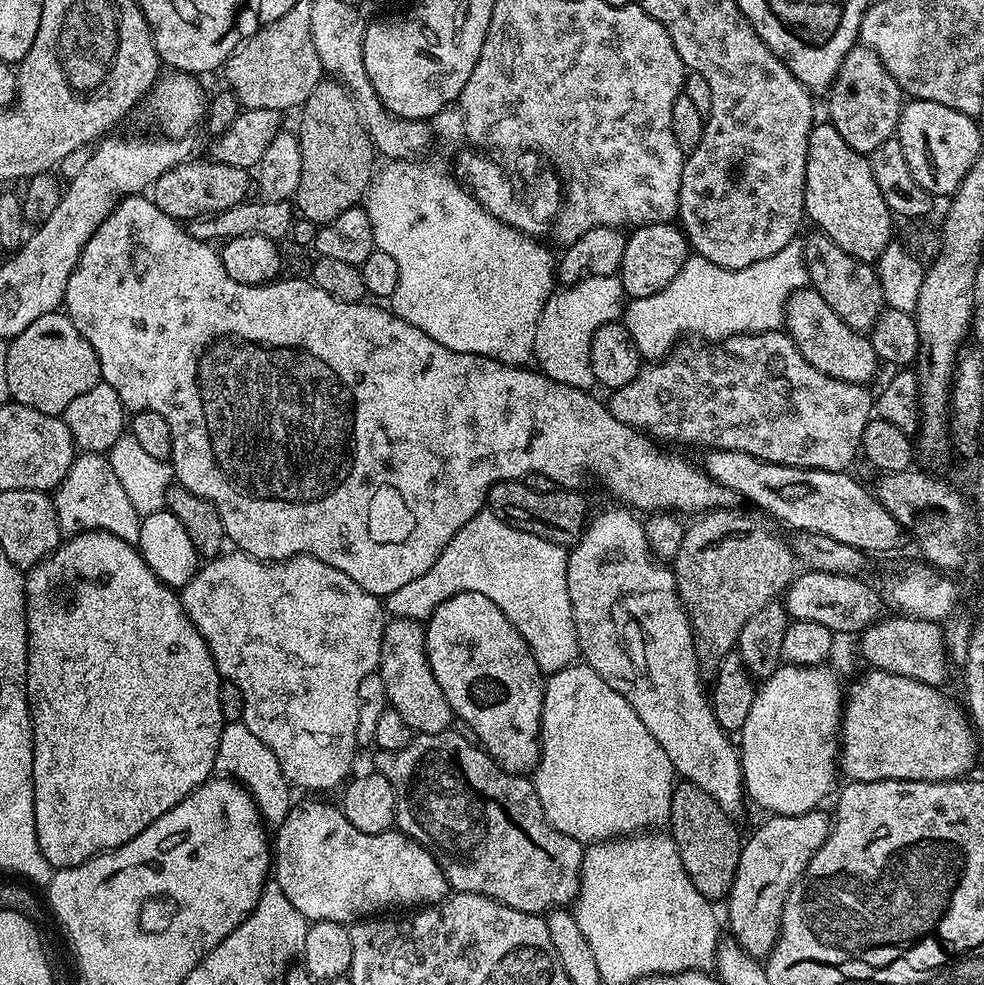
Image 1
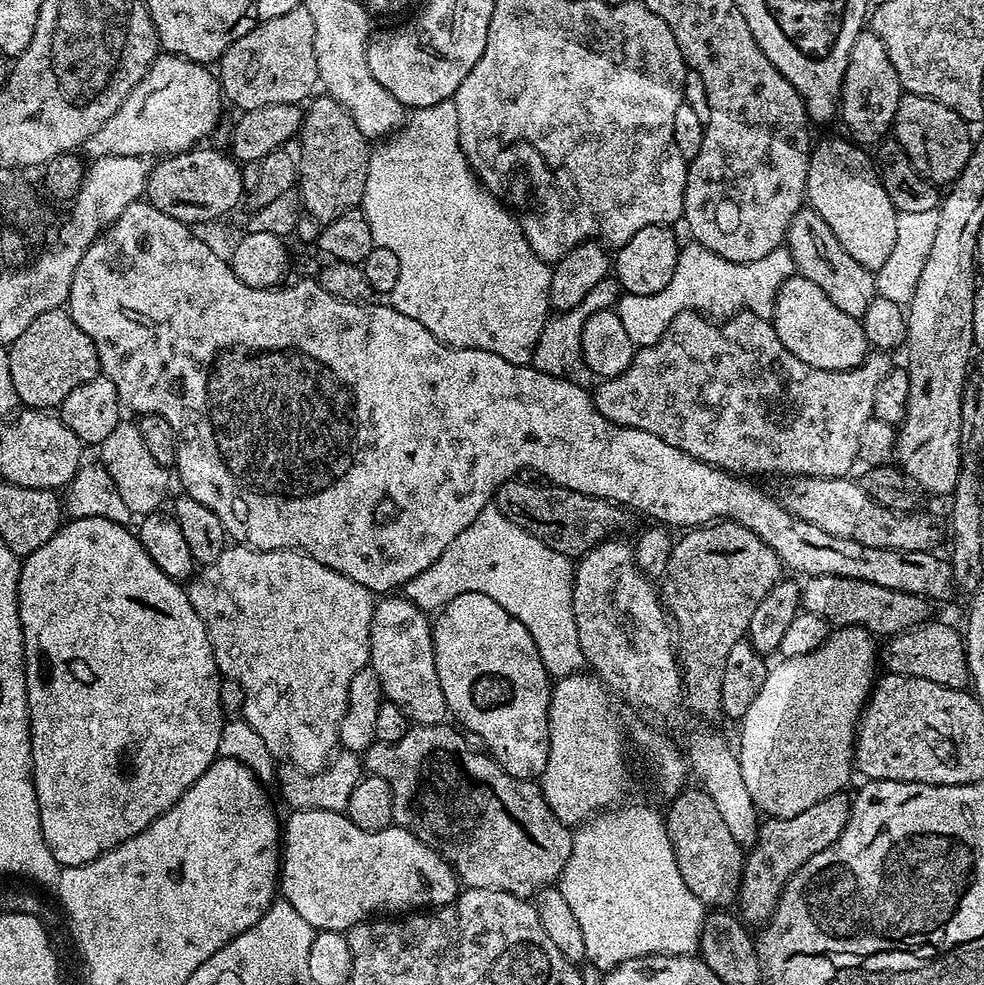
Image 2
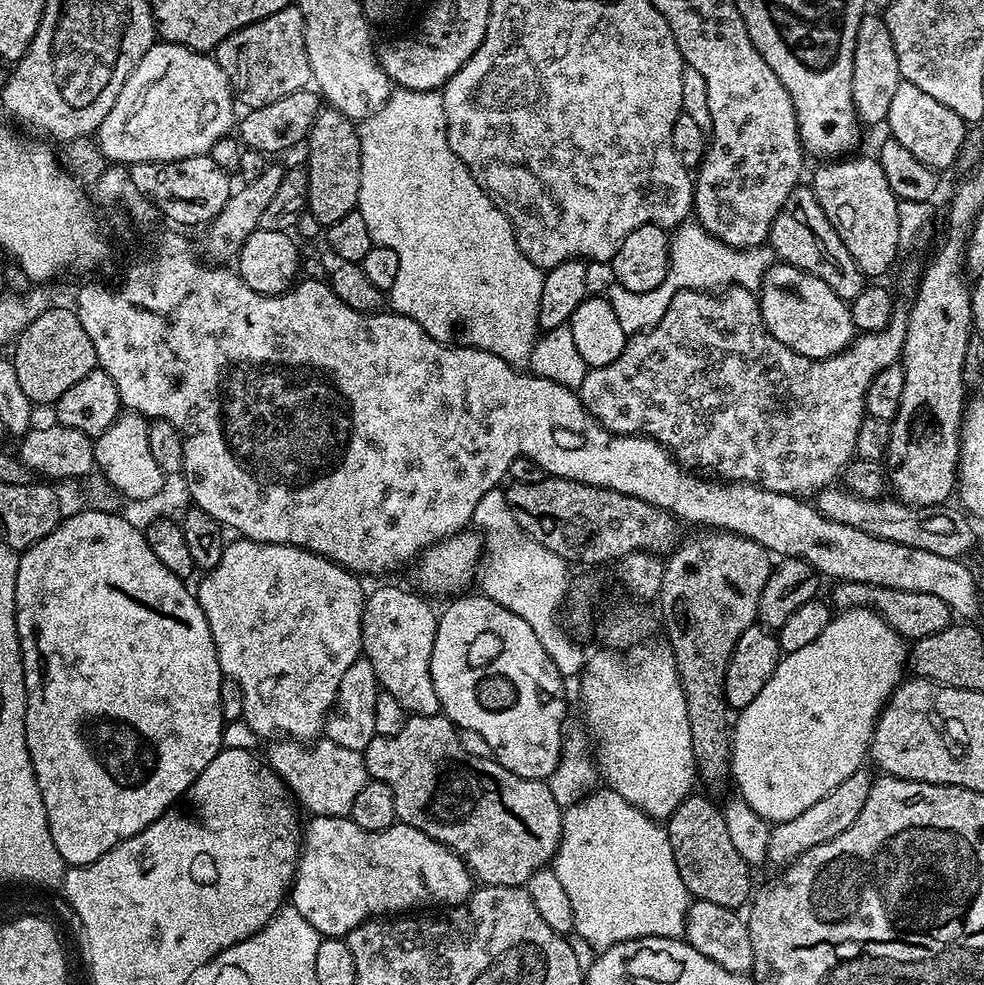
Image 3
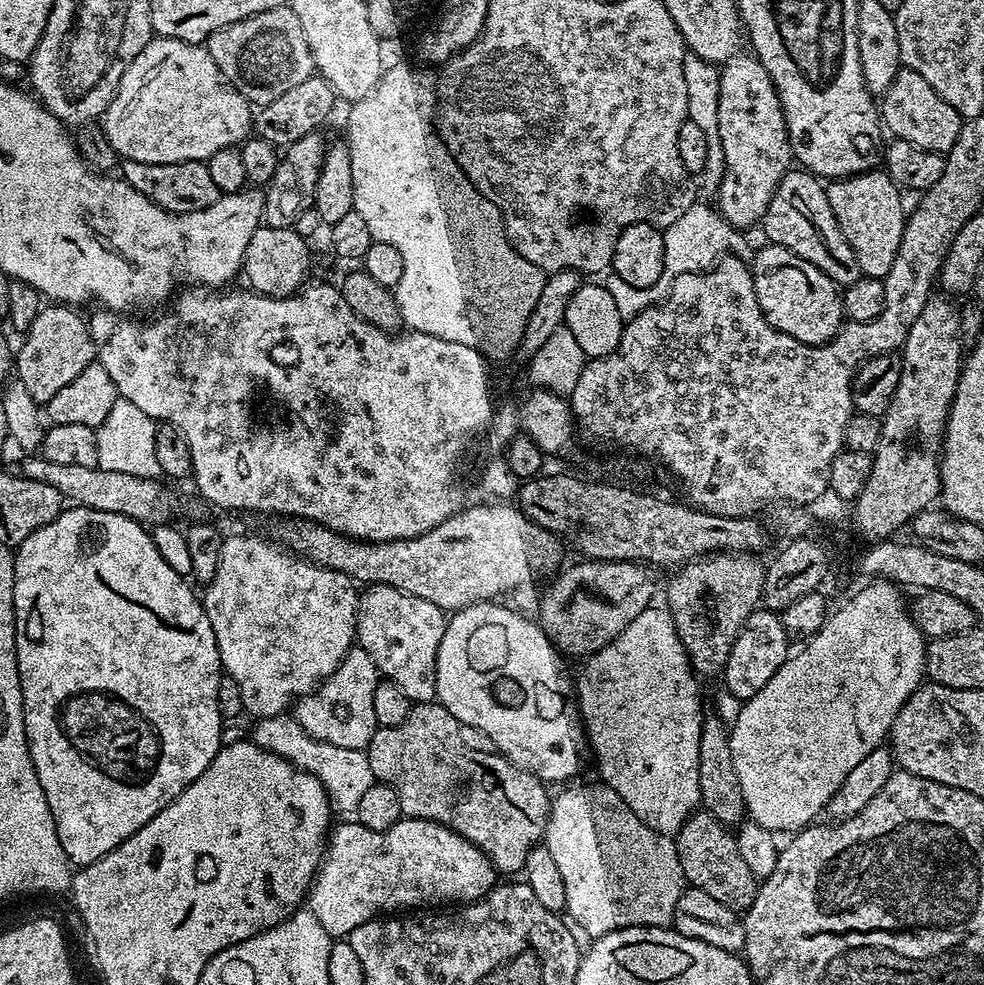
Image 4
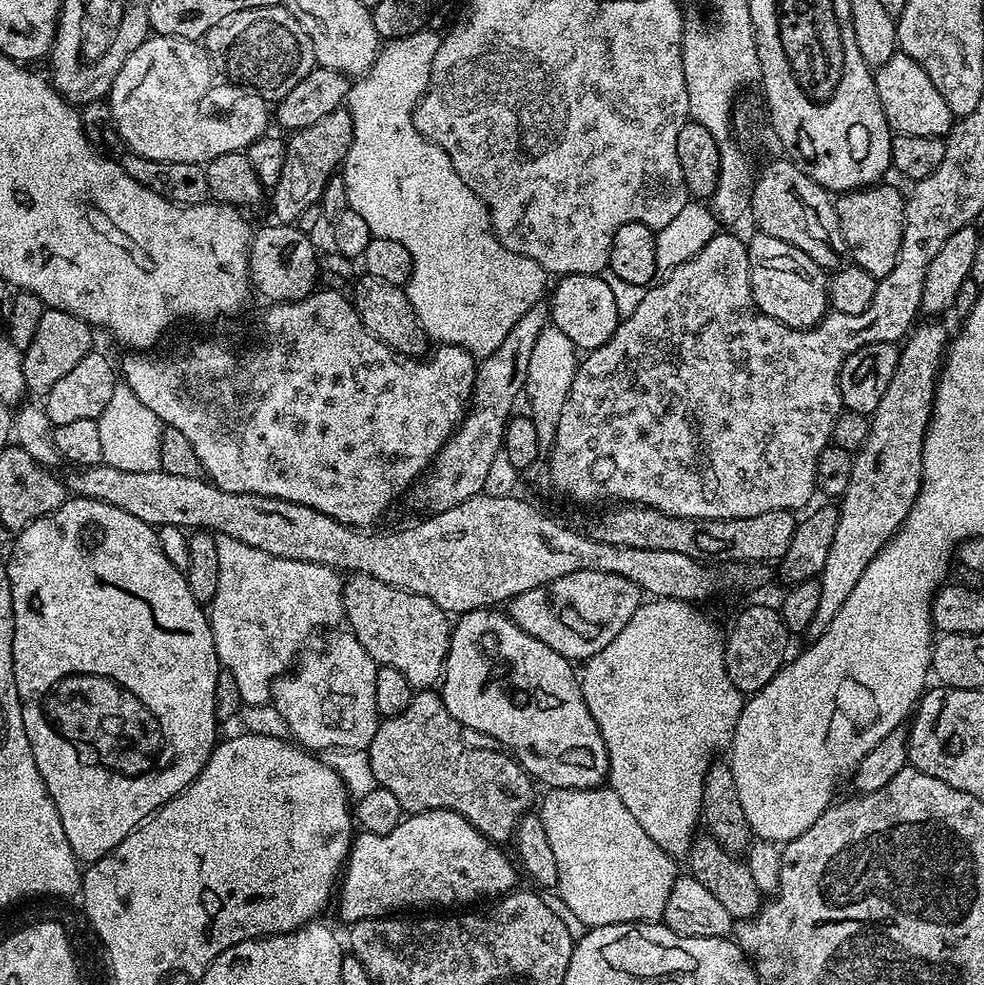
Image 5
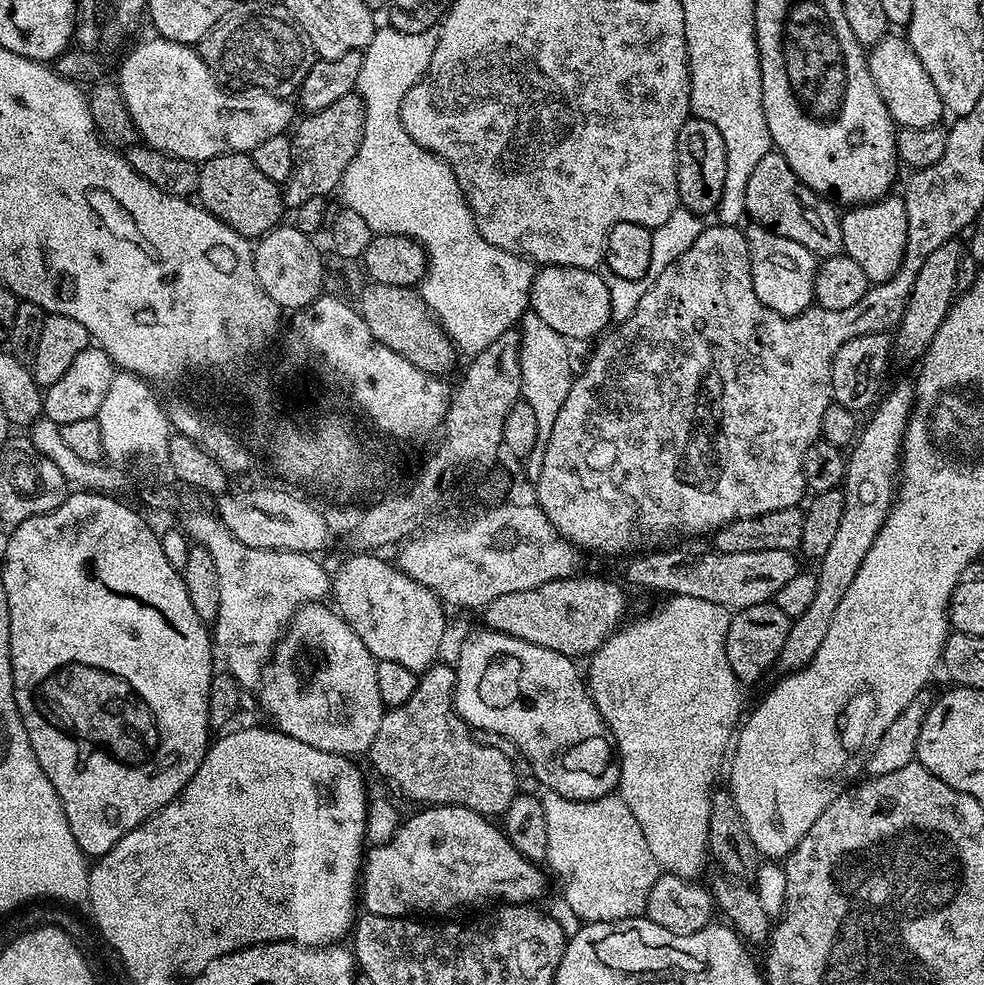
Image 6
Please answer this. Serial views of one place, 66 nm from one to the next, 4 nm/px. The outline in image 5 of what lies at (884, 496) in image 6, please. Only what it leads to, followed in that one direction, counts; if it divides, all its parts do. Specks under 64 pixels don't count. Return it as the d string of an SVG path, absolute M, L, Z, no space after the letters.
M928 322L932 324L917 323L912 331L908 333L900 348L900 357L898 358L898 370L894 370L894 378L890 378L890 386L886 386L886 394L882 394L882 402L878 402L876 409L872 411L870 417L870 427L866 442L860 447L859 452L852 457L852 470L850 472L849 485L839 501L840 517L838 518L838 530L834 530L834 542L830 546L830 554L826 557L826 566L820 571L818 577L820 581L820 589L822 590L822 599L818 602L818 611L814 614L814 618L810 622L806 636L809 641L817 640L822 634L826 634L826 630L830 626L830 622L834 622L834 614L838 614L838 610L842 610L842 602L846 602L846 598L850 598L850 590L854 590L854 586L858 586L858 578L862 578L862 574L866 570L866 566L873 558L884 549L884 545L896 535L896 532L904 525L904 519L910 514L910 510L914 506L914 502L920 493L920 483L924 481L924 471L922 470L922 446L924 445L924 431L928 428L928 423L932 420L932 403L936 397L936 382L940 378L940 369L944 366L944 357L950 343L950 332L947 332L942 325L936 324L940 322Z

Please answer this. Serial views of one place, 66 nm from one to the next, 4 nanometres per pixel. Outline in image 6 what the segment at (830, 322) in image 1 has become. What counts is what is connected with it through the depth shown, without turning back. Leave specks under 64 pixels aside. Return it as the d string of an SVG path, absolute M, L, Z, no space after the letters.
M752 226L746 235L754 294L758 294L760 301L783 316L797 316L813 307L818 257L806 246L798 246L798 242L790 242L790 238L782 238L769 228Z

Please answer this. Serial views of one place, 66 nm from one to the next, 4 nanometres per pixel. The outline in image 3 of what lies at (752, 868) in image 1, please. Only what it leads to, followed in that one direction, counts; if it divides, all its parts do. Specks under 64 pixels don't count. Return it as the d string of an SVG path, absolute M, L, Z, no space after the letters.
M867 770L855 772L853 776L846 778L846 782L842 782L834 790L830 790L830 794L826 794L826 798L818 798L818 802L814 802L814 806L810 806L810 810L802 810L802 814L798 814L798 818L790 818L790 822L775 825L770 834L767 863L787 866L797 860L806 850L810 850L822 842L830 842L830 838L838 838L838 834L842 834L842 830L850 830L854 818L858 818L858 814L862 814L862 806L866 806L866 798L870 798L873 779L873 773L870 774Z

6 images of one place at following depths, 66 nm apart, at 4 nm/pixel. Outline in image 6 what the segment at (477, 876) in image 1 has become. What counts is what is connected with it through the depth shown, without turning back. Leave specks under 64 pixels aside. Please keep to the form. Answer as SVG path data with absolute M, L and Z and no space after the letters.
M437 662L430 665L417 679L414 694L410 694L402 706L389 708L382 718L382 726L378 726L378 734L374 734L374 742L370 742L366 759L380 776L385 776L404 796L409 796L416 806L439 806L441 804L457 804L469 808L479 816L489 818L503 817L504 811L518 794L516 788L516 768L512 760L500 748L492 744L479 744L470 731L468 723L456 712L454 693L456 691L456 669L451 663Z

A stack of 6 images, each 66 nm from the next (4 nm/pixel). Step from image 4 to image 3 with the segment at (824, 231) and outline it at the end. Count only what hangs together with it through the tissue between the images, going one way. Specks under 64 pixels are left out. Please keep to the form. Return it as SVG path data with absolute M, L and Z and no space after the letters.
M798 186L786 198L774 218L769 230L767 243L775 250L783 263L794 266L798 270L806 270L806 274L814 274L814 278L822 278L838 298L850 302L866 286L866 277L861 272L858 262L850 258L850 250L842 246L842 238L838 238L838 230L830 226L830 218L822 214L822 206L818 206L818 198L811 187Z

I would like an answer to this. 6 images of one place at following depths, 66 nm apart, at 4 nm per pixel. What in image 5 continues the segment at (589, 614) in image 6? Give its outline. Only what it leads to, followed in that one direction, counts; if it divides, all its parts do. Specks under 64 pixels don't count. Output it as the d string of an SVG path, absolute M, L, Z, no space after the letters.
M578 570L513 596L506 615L519 628L526 630L526 634L538 638L538 642L546 642L550 650L558 650L558 654L573 662L587 662L622 634L622 626L634 618L641 603L640 588L630 582L630 578L598 570Z

